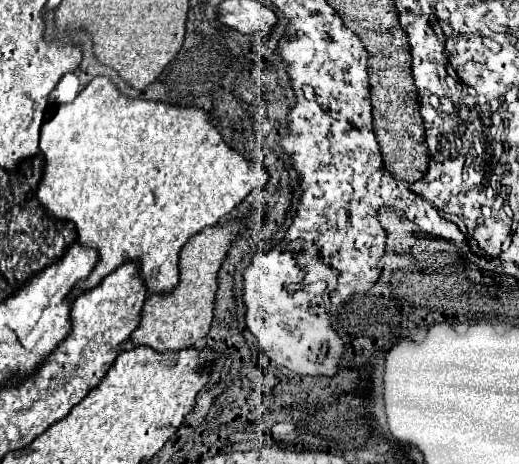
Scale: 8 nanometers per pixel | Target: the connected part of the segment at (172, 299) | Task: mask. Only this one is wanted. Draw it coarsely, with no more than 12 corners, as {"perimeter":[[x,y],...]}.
{"perimeter":[[245,218],[201,230],[179,284],[149,294],[133,346],[191,348],[213,320],[219,268]]}

